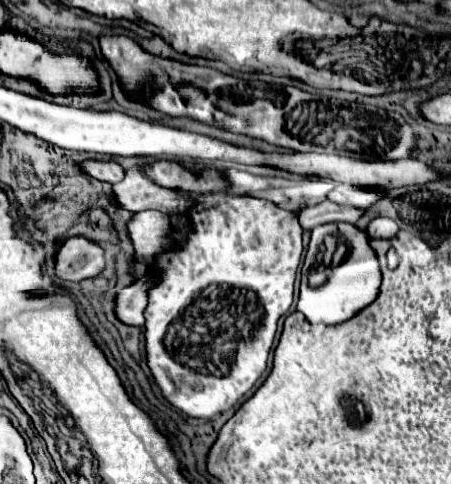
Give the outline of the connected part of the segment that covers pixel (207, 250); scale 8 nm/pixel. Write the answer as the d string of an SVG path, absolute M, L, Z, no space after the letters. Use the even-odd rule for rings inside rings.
M175 161L151 163L145 167L145 173L163 187L185 191L193 199L197 197L197 203L189 209L189 237L181 239L173 233L175 247L155 261L161 281L149 291L149 305L145 309L147 361L163 395L177 409L189 417L209 419L229 411L257 383L267 367L277 321L289 311L293 301L295 271L303 253L303 229L291 211L271 201L227 193L227 185L217 173L209 173L207 181Z

